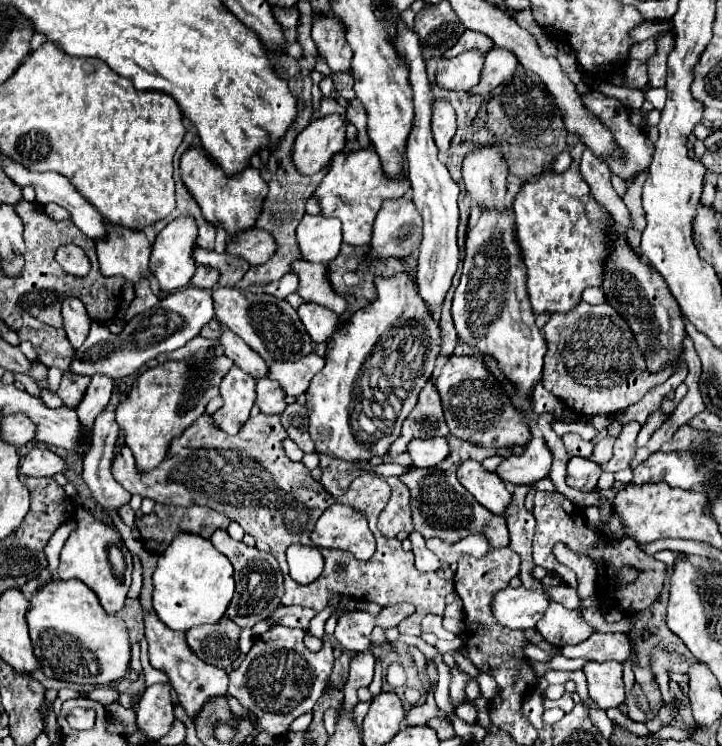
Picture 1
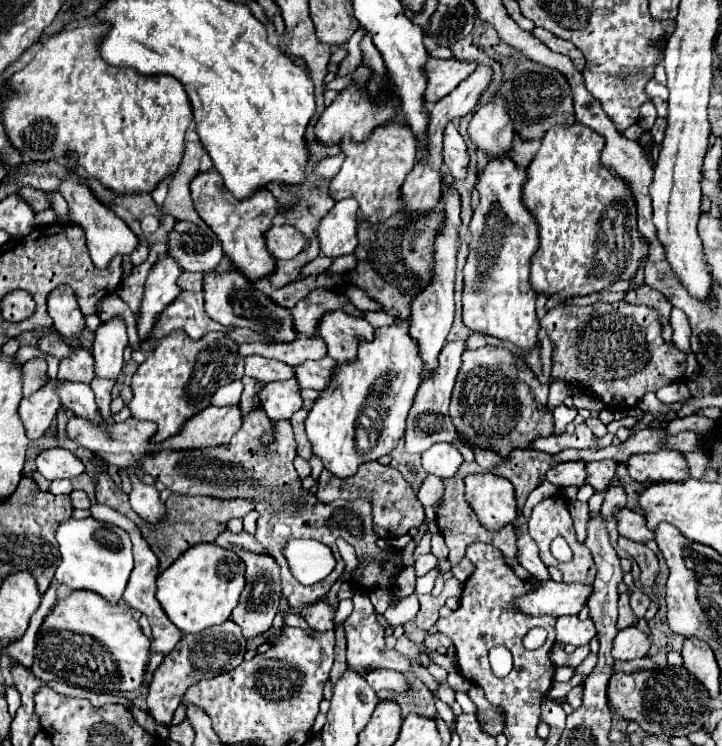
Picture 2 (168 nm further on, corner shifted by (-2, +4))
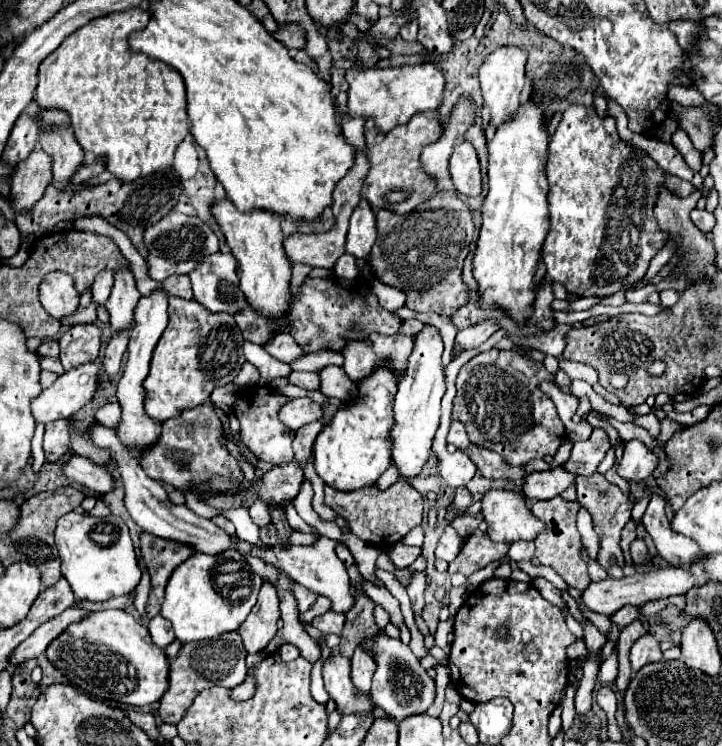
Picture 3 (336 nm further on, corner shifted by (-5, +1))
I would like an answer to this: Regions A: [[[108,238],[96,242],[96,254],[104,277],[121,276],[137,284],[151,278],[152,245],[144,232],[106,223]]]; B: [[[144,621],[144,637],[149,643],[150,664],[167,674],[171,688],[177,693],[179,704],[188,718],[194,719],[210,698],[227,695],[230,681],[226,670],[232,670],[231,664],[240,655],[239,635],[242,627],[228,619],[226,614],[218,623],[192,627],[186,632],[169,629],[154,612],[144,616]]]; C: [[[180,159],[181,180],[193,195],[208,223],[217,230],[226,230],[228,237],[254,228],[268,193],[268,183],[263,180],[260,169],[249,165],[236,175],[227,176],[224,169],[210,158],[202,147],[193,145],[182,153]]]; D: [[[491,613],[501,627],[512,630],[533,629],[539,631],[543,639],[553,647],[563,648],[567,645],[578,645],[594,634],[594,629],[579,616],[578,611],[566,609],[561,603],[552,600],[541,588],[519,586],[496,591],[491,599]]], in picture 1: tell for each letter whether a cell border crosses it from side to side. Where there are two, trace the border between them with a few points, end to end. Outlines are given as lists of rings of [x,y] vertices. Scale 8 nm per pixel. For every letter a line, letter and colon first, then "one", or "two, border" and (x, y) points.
A: one
B: two, border (186, 632), (186, 644), (201, 659), (225, 670)
C: one
D: two, border (551, 599), (542, 613), (534, 627)

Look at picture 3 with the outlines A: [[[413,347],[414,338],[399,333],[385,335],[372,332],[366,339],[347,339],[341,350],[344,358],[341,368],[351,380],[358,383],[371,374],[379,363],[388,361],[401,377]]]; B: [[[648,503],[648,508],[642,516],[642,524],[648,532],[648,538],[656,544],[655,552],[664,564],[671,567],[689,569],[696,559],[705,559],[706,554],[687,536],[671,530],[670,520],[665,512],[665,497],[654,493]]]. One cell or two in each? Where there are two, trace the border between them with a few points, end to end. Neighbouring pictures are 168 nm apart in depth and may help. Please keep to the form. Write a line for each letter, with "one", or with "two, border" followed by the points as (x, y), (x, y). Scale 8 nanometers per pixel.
A: one
B: one

